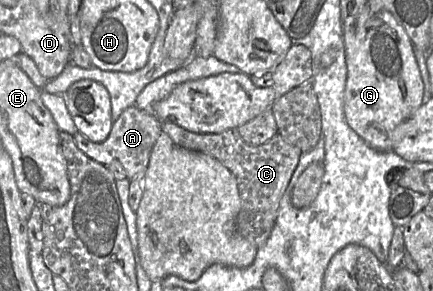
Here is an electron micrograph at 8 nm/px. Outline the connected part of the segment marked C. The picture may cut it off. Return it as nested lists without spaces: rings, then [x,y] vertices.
[[[163,122],[162,128],[179,147],[210,155],[225,166],[236,178],[241,208],[236,219],[236,230],[257,248],[268,240],[274,227],[280,200],[298,165],[302,151],[287,143],[280,134],[258,146],[246,143],[237,128],[220,133],[194,133],[173,122]]]

